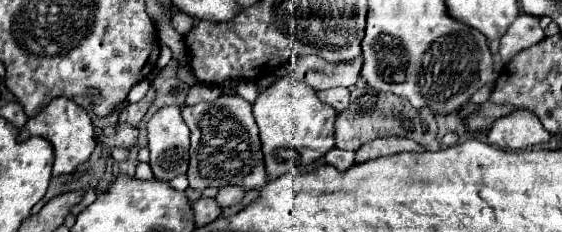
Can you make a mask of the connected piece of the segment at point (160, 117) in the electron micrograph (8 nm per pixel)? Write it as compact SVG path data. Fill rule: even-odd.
M165 106L157 110L151 120L147 122L147 132L149 132L149 166L153 170L153 176L157 180L173 180L179 174L187 172L189 164L189 128L185 126L181 118L181 108L179 106Z

